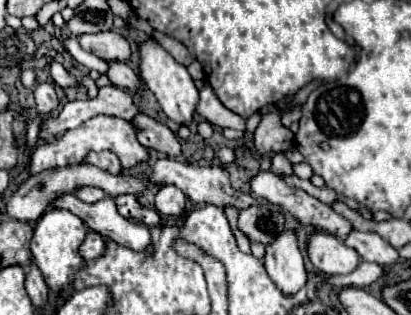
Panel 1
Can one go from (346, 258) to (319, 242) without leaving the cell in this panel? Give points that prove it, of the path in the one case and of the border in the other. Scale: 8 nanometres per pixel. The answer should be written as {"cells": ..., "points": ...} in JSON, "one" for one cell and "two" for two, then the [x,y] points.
{"cells":"one","points":[[332,252]]}

